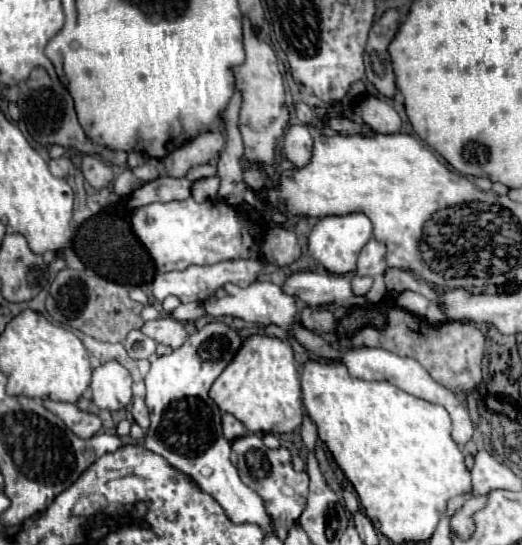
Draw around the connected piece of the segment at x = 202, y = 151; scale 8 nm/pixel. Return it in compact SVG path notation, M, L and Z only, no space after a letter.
M209 131L185 147L177 149L169 157L165 157L165 171L169 177L185 177L191 167L199 167L217 159L219 151L225 147L225 139L219 131Z

